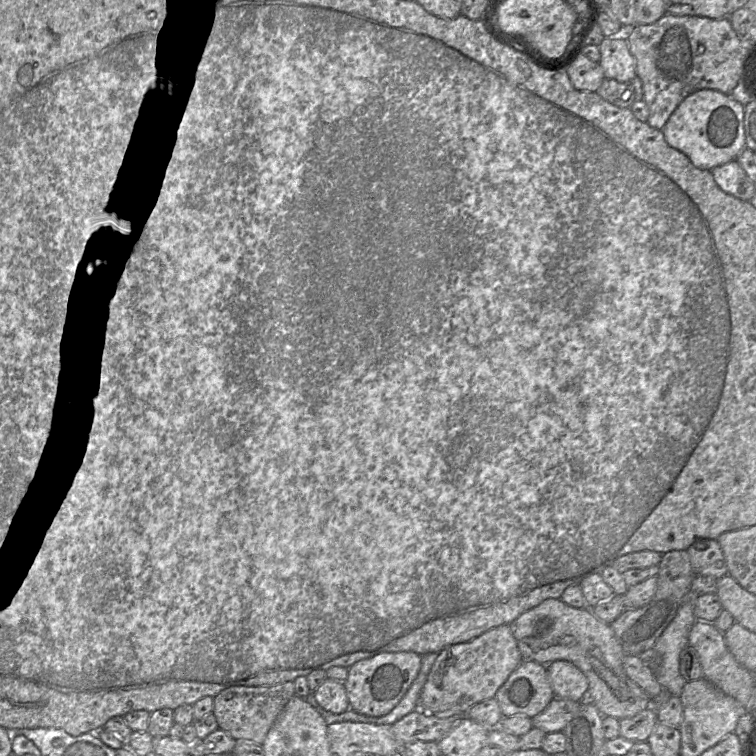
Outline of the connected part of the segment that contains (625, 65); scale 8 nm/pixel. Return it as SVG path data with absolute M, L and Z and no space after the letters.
M605 37L598 47L598 63L606 79L630 83L636 77L635 59L629 51L626 39Z

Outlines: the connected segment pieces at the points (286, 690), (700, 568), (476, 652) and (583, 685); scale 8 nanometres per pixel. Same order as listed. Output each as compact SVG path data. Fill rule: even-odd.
M294 682L276 685L232 686L213 697L213 710L218 728L235 740L246 740L262 745L289 700L295 695Z
M699 539L686 551L696 575L718 579L728 574L724 554L717 539Z
M510 625L441 650L420 694L420 709L438 716L464 716L475 704L495 698L498 689L523 661Z
M557 660L545 666L555 697L575 702L586 700L589 681L578 667L565 660Z

